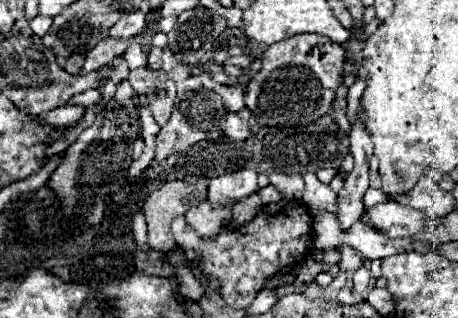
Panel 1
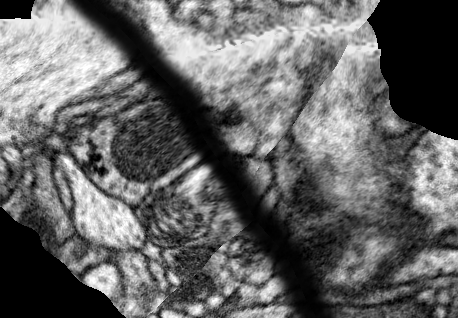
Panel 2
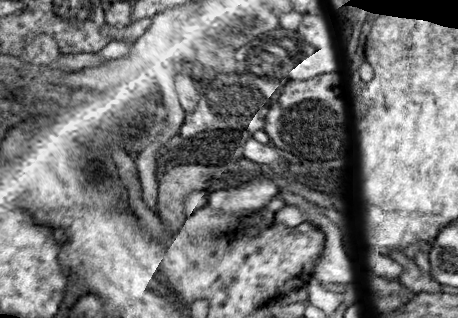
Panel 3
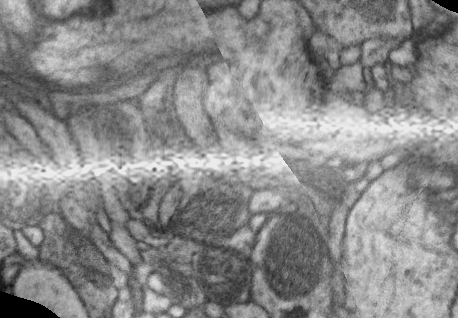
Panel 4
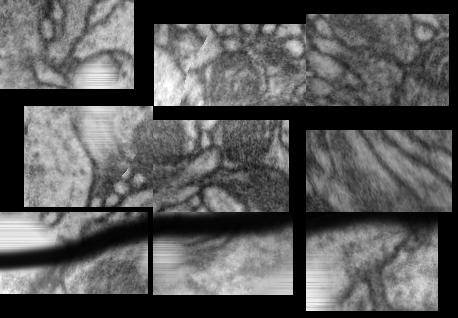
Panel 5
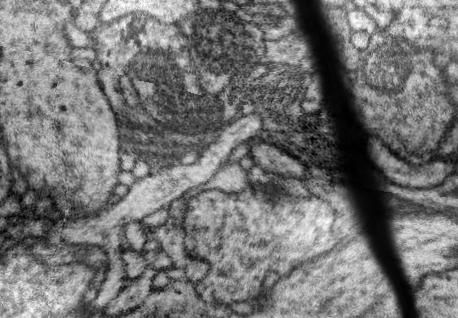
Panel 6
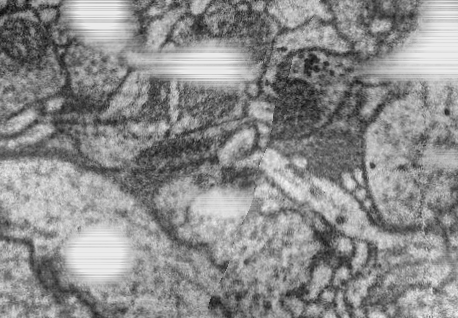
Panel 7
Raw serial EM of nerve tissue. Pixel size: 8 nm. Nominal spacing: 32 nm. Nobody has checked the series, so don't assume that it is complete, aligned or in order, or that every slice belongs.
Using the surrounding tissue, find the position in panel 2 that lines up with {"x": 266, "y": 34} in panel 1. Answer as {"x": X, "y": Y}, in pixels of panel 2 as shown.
{"x": 129, "y": 219}

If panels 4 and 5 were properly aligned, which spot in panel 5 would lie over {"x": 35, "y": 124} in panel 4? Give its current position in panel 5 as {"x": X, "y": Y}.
{"x": 442, "y": 184}

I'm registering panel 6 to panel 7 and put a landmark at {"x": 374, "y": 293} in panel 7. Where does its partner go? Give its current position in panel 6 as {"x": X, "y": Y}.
{"x": 115, "y": 266}

